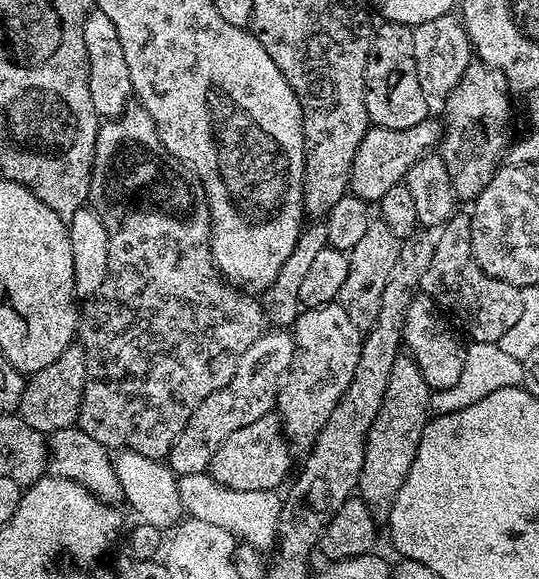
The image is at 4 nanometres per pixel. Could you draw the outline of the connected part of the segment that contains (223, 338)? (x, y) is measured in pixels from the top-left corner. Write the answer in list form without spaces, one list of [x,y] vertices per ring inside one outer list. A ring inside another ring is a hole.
[[[140,105],[126,107],[122,115],[116,119],[106,119],[98,126],[95,141],[95,155],[91,169],[91,189],[89,190],[88,206],[103,221],[103,229],[107,229],[107,277],[103,285],[93,295],[84,300],[79,311],[79,342],[85,350],[87,361],[87,381],[83,389],[83,401],[77,414],[76,426],[90,437],[95,437],[100,445],[108,449],[128,449],[135,453],[143,453],[143,457],[164,460],[169,454],[171,445],[183,433],[187,421],[191,421],[191,413],[211,397],[231,377],[235,377],[235,365],[239,365],[239,357],[255,345],[255,341],[266,330],[267,320],[262,300],[256,294],[233,286],[213,263],[213,254],[209,248],[209,203],[205,200],[205,189],[177,158],[159,141],[159,133],[155,129],[155,121],[151,121],[151,113]]]

